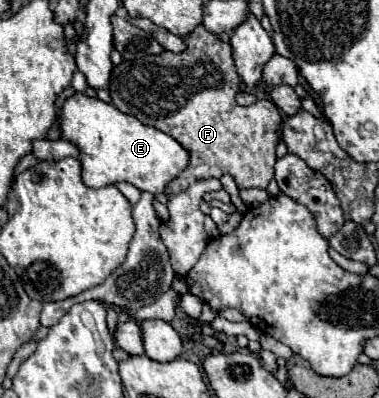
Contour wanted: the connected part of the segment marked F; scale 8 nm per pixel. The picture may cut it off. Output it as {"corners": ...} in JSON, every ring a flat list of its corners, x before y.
{"corners":[[199,25,189,39,185,39,187,51,183,53,171,53,163,51,161,55,147,55,137,61,121,61,111,71,109,81,109,95,113,99,113,105,121,111,137,117,141,123,157,127,159,131,165,131,167,135,173,135,191,155,189,167,169,183,167,195,181,193,185,187,195,183,197,179,209,179,209,177,221,177,223,173,229,173,239,181,241,189,267,189,269,181,273,179,273,165,275,165,275,147,279,143,279,131,283,125,281,111,271,101,257,101,249,107,239,107,235,101,235,95,239,91,241,79,237,75,235,63,233,63,233,49,229,43,221,41,219,35,207,31,203,25]]}

